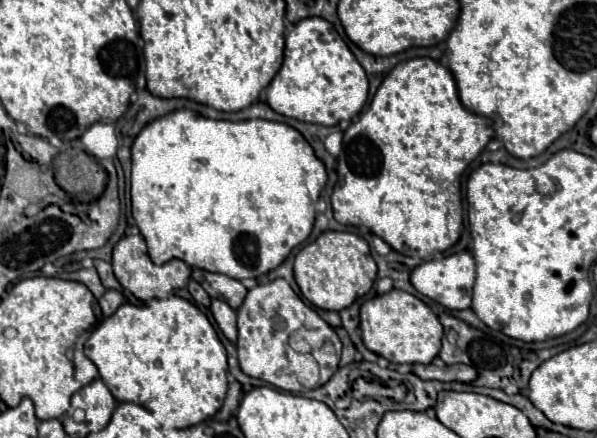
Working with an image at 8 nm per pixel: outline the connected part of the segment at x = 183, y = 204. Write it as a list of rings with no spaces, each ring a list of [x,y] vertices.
[[[178,109],[174,113],[164,115],[162,119],[156,119],[148,123],[138,137],[132,143],[132,179],[130,179],[130,193],[132,193],[132,217],[148,245],[148,255],[156,265],[164,265],[170,259],[180,259],[188,267],[224,273],[232,279],[258,279],[260,275],[270,273],[272,269],[280,267],[280,263],[290,255],[290,251],[308,239],[312,225],[314,225],[314,203],[320,197],[320,189],[326,185],[326,169],[322,161],[314,155],[308,141],[290,125],[264,121],[264,119],[252,119],[252,121],[214,121],[198,117],[196,113],[188,109]]]

